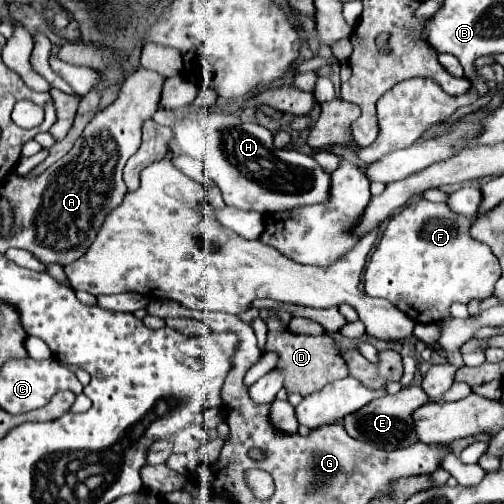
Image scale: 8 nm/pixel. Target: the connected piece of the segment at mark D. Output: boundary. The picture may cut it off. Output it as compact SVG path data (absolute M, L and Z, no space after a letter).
M270 318L268 320L268 342L266 342L266 352L272 352L276 350L280 354L280 360L278 360L278 368L284 372L284 388L288 394L302 394L302 396L308 396L312 392L318 392L322 390L326 384L338 380L338 378L344 378L348 376L348 368L344 364L344 360L340 358L340 352L336 350L334 346L334 340L328 338L328 336L292 336L288 334L286 330L278 330L278 320L276 318Z

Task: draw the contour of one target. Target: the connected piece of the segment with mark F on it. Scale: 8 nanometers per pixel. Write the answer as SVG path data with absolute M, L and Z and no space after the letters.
M418 200L402 208L400 214L392 216L376 252L370 256L370 264L364 272L364 292L368 296L384 298L408 314L414 322L432 324L448 316L452 302L468 304L472 298L488 298L494 290L496 280L500 278L498 258L492 254L490 246L480 244L468 234L470 218L458 218L448 210L446 204L436 204L428 200Z

